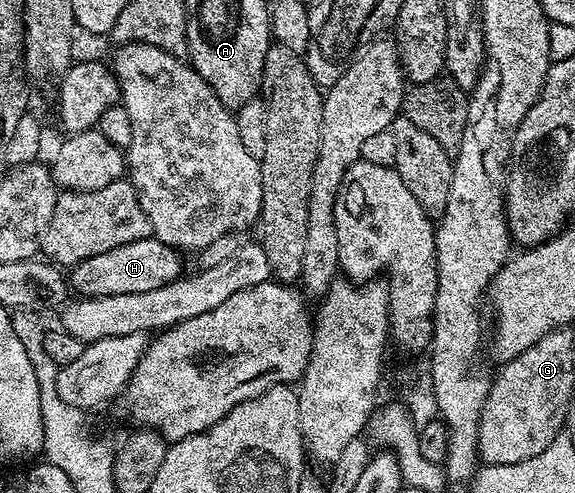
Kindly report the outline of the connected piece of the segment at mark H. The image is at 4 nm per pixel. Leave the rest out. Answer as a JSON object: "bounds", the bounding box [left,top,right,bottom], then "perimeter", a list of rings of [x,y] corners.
{"bounds":[69,236,184,298],"perimeter":[[[154,236],[138,238],[136,242],[121,244],[121,248],[113,248],[109,252],[101,252],[89,260],[80,262],[78,266],[70,271],[69,286],[71,284],[72,288],[76,290],[74,292],[76,295],[85,298],[121,296],[129,292],[149,292],[153,288],[161,288],[165,284],[175,281],[176,278],[184,273],[182,256],[184,257],[176,247],[162,242],[160,238]]]}

